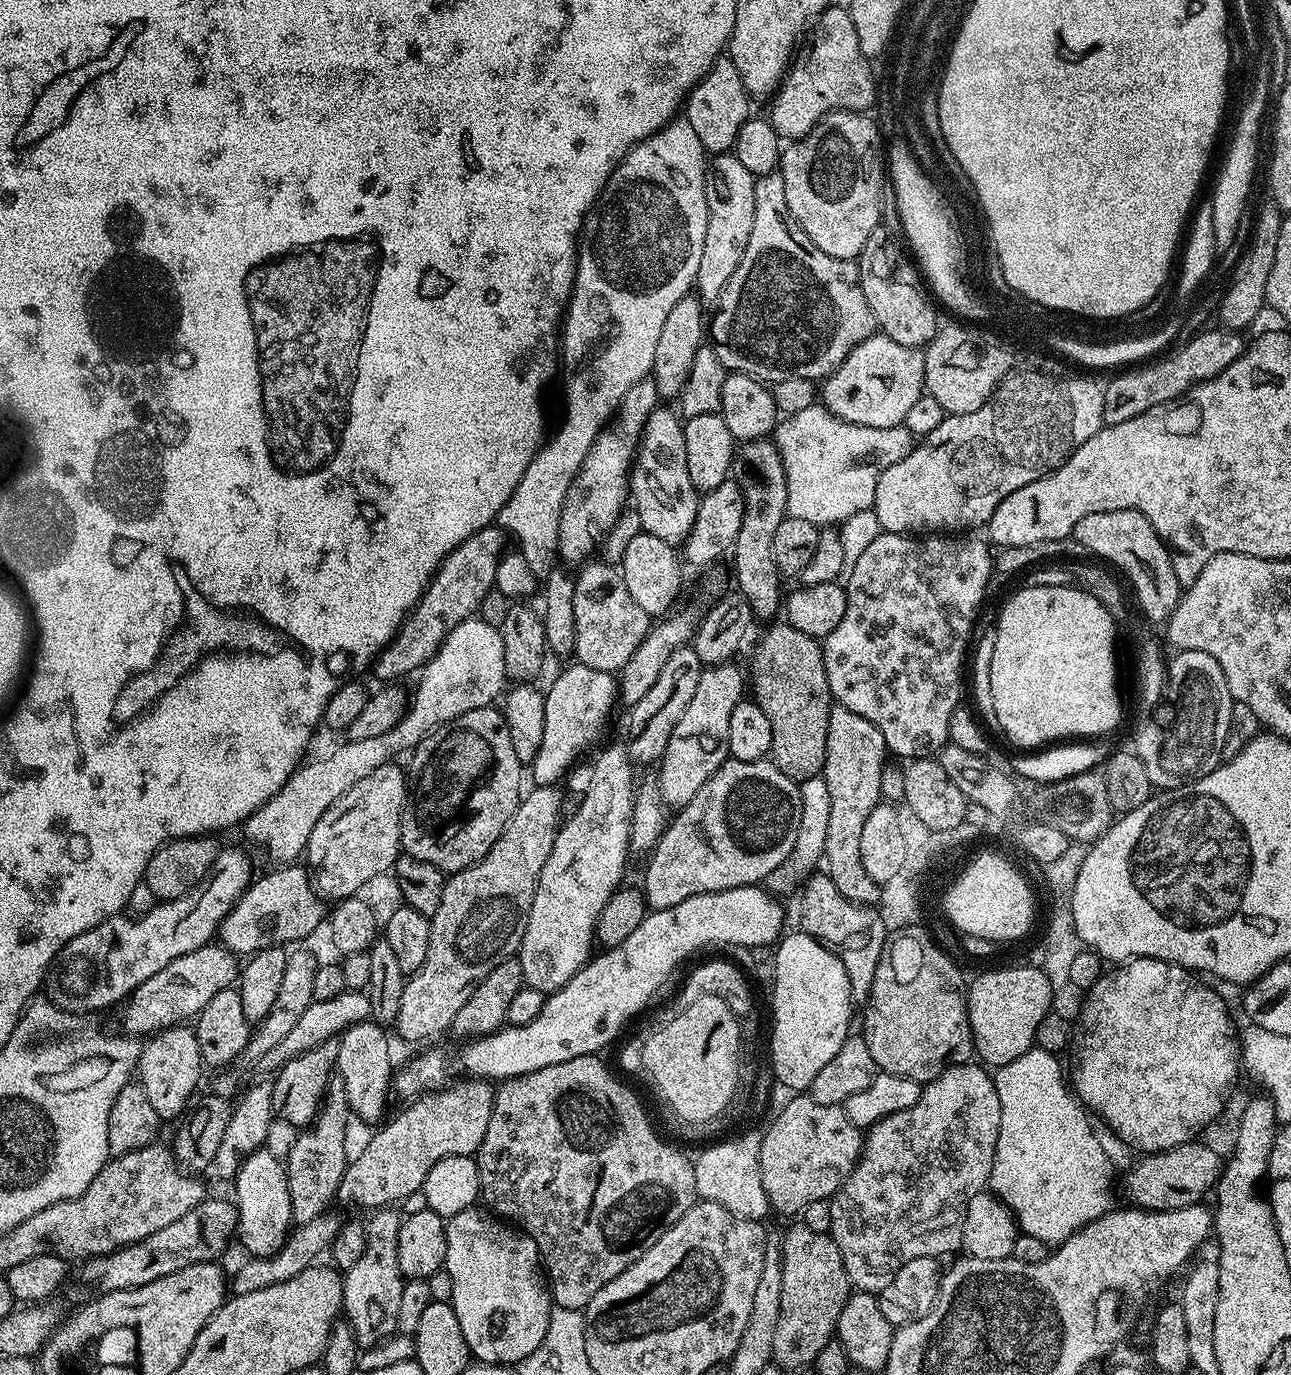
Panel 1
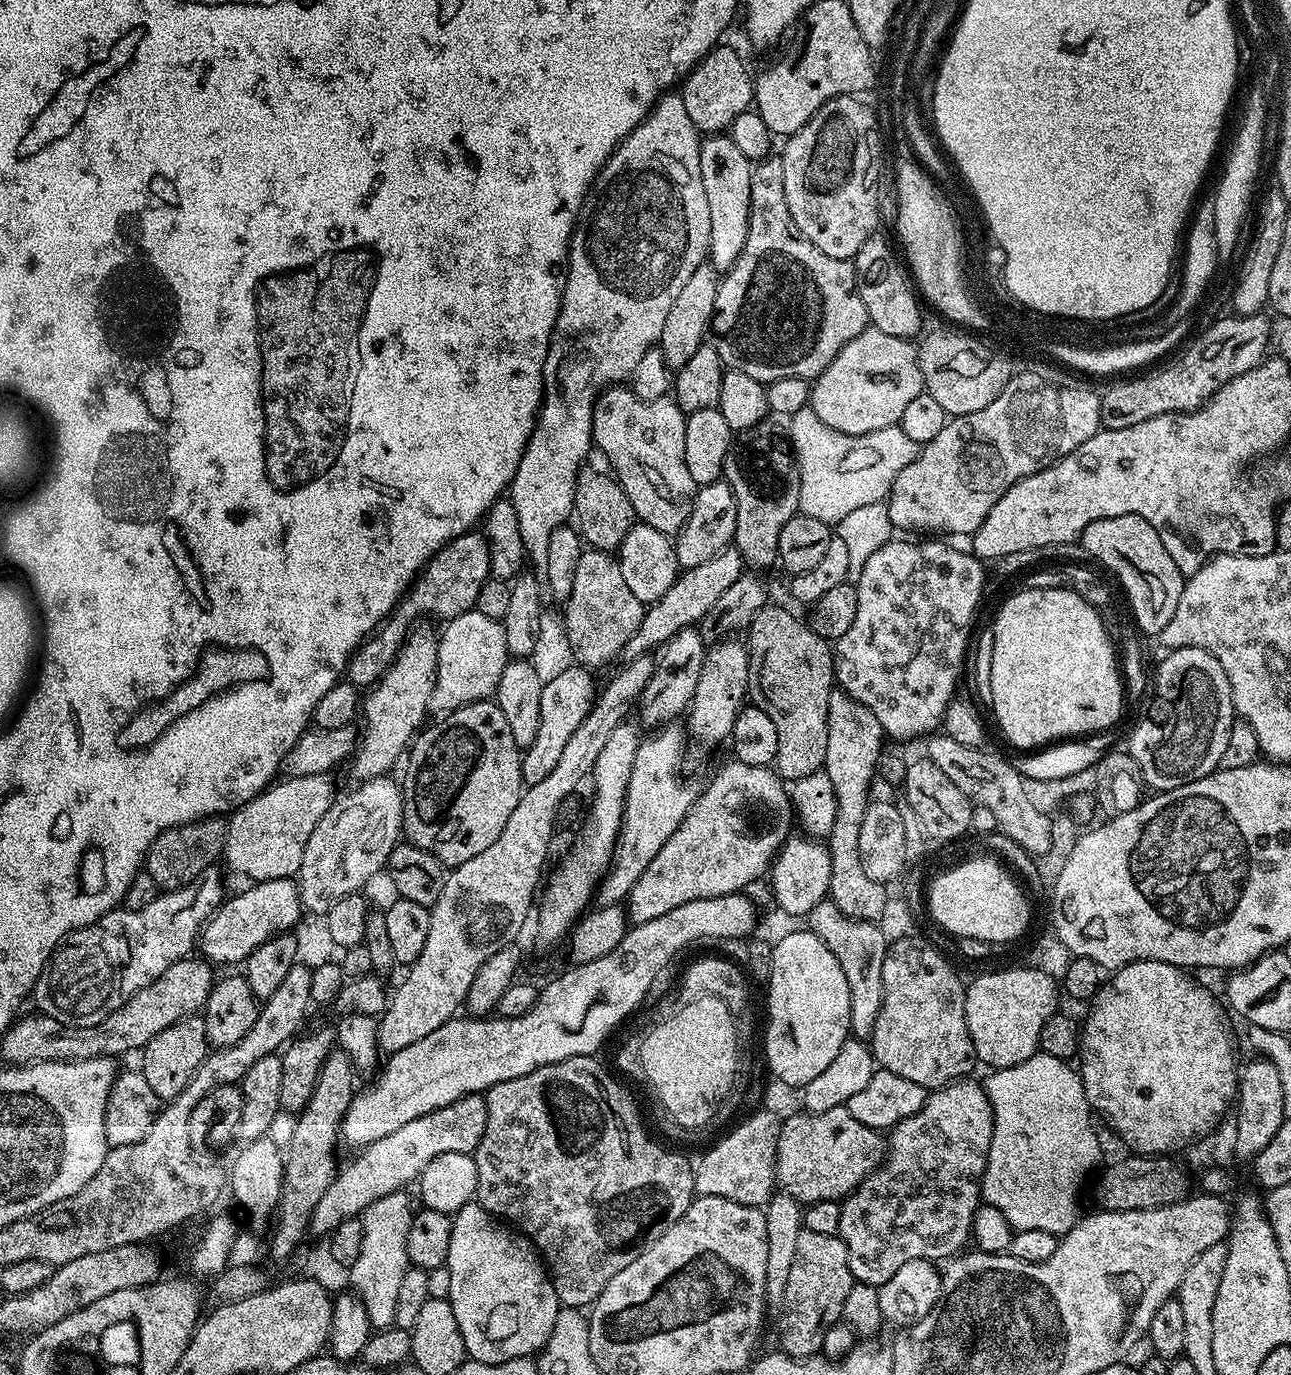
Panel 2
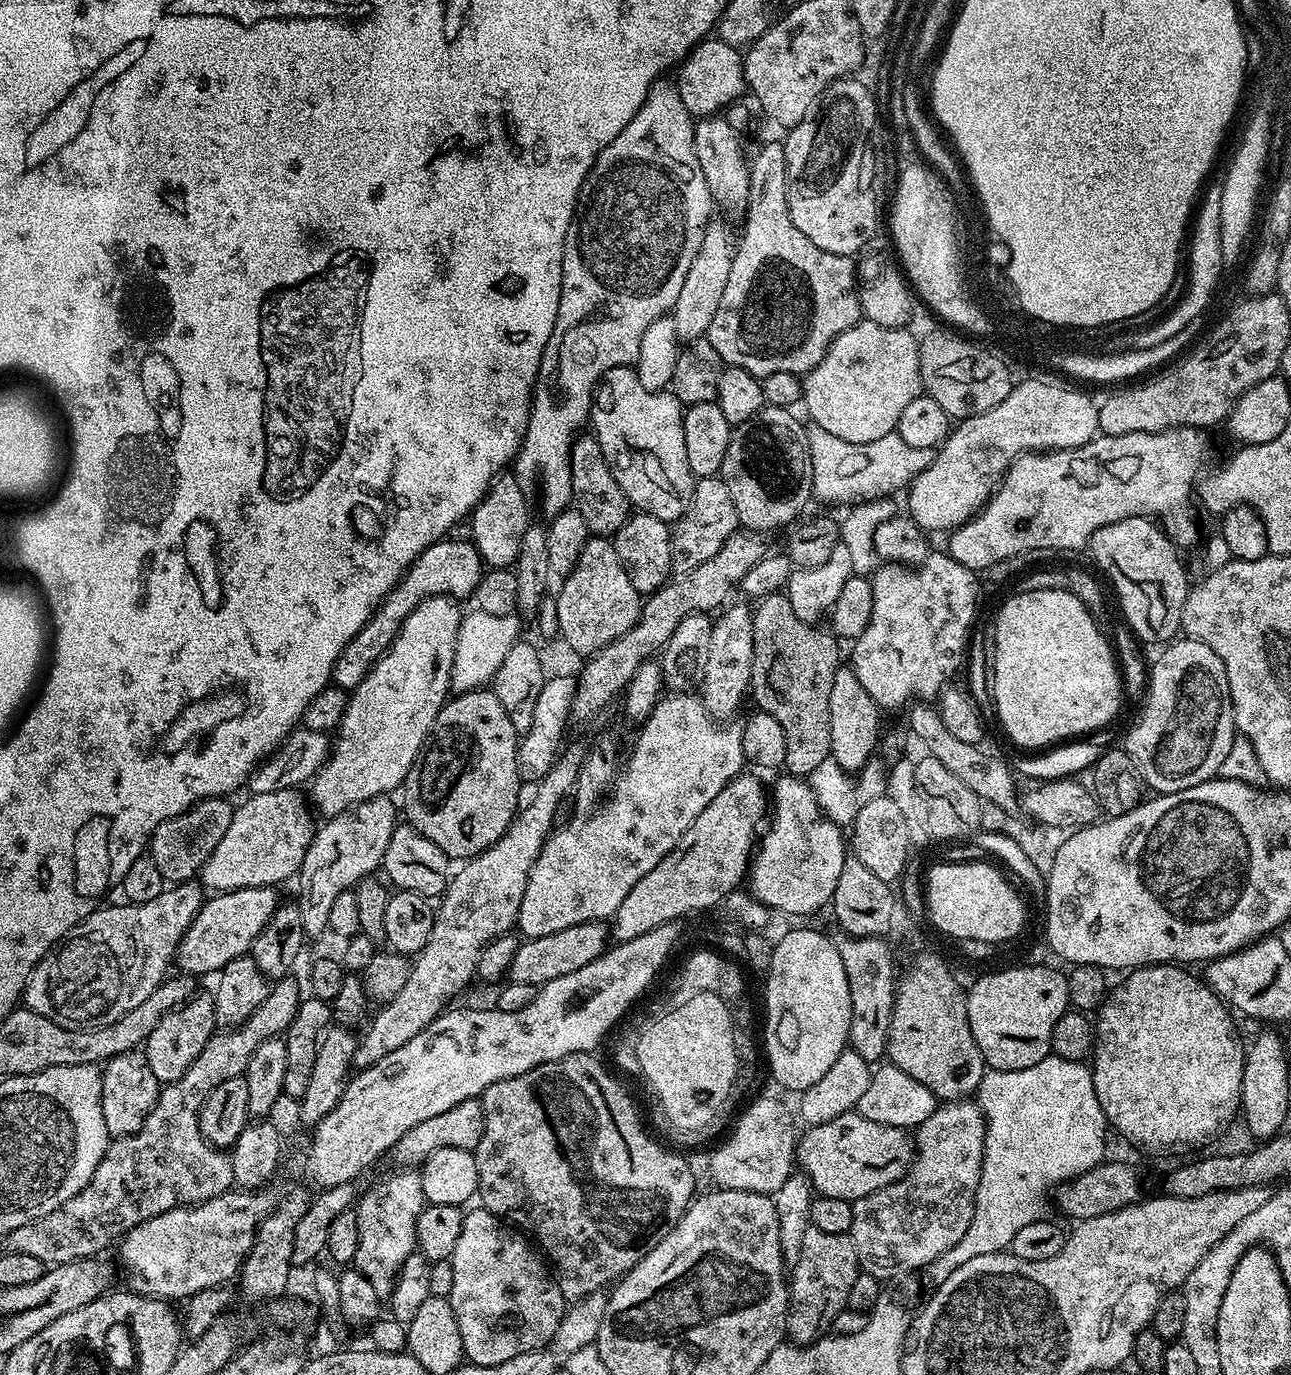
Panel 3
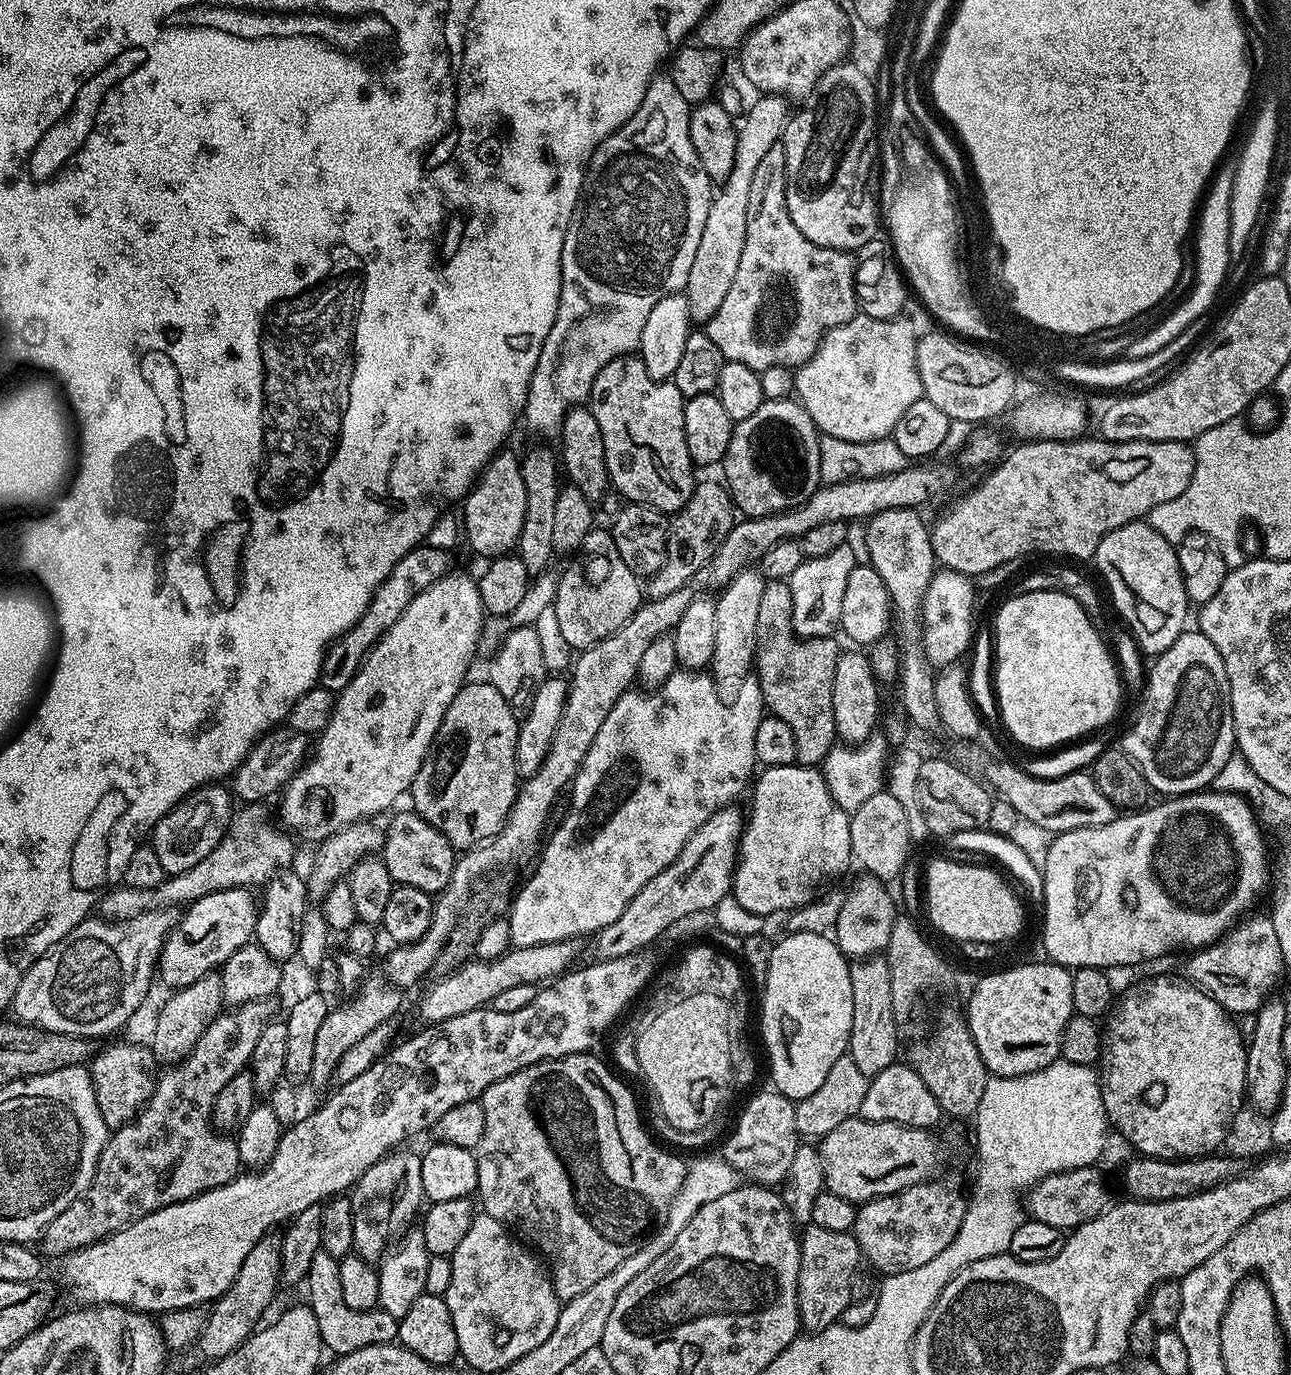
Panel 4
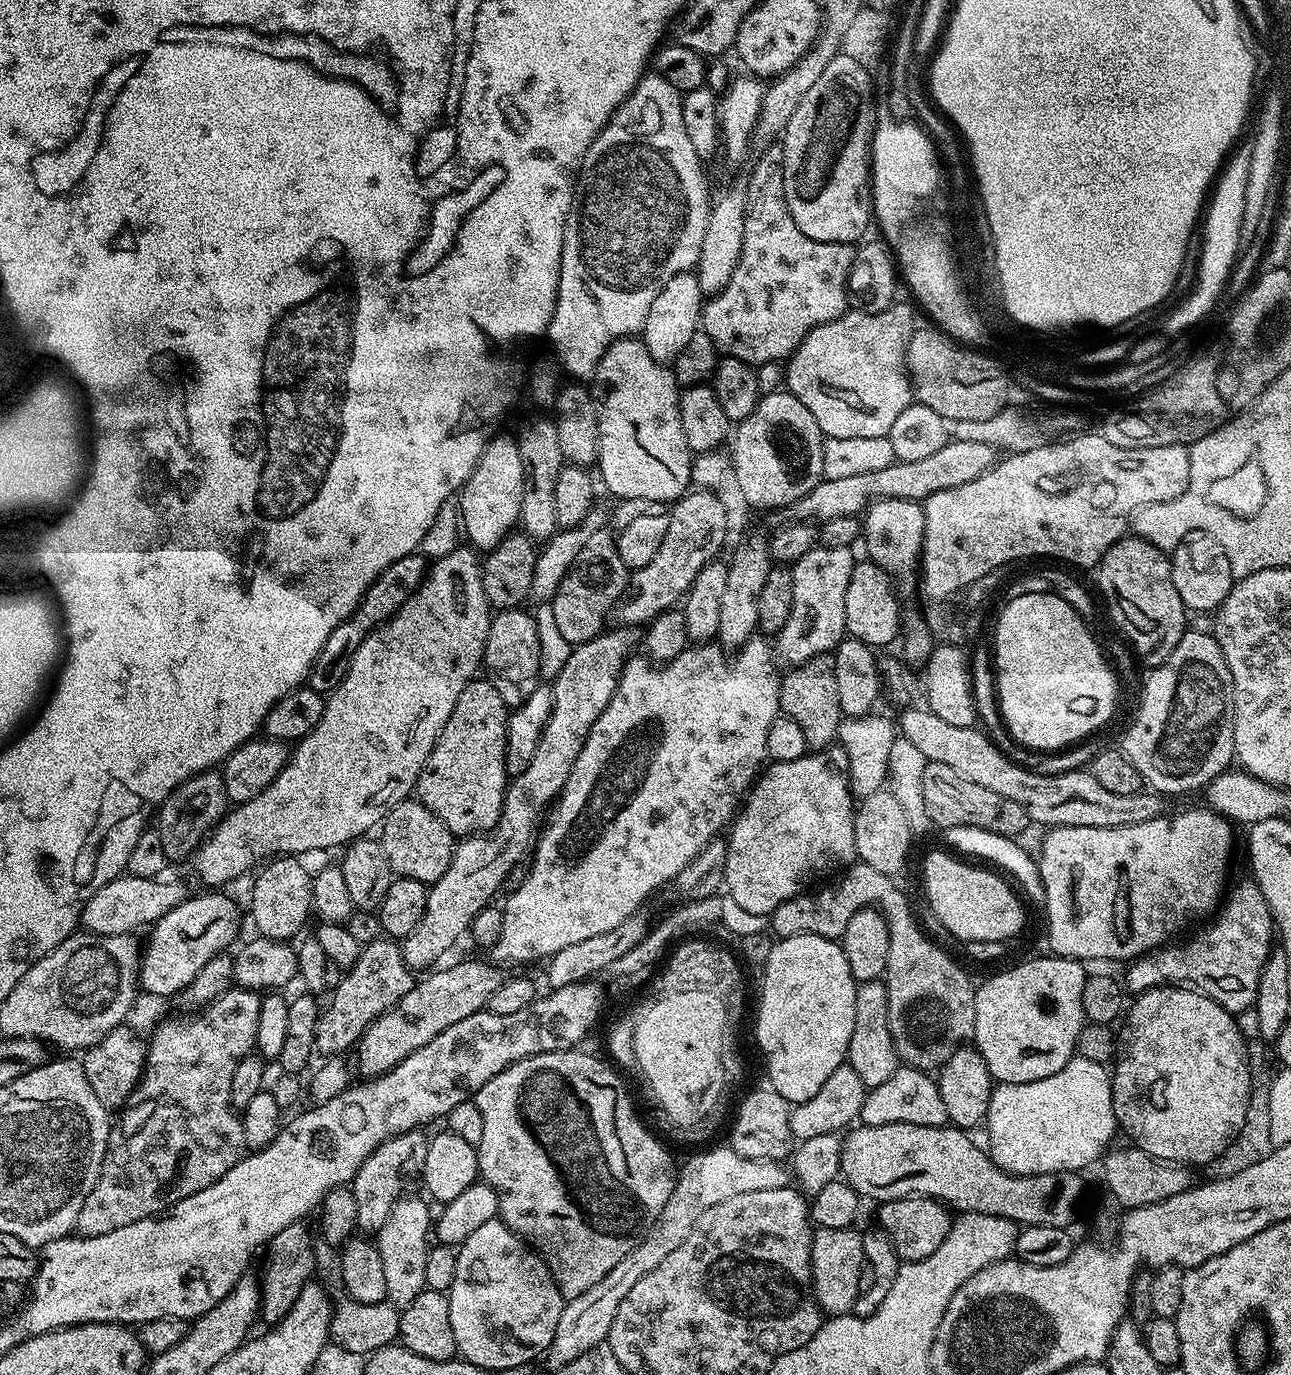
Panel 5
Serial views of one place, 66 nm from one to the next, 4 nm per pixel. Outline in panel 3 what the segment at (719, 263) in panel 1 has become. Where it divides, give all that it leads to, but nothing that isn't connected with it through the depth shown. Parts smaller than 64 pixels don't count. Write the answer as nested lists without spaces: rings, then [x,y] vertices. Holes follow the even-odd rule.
[[[720,114],[697,119],[692,125],[694,130],[694,154],[698,154],[698,166],[706,177],[706,186],[712,195],[713,205],[725,212],[729,221],[743,221],[748,212],[750,194],[749,157],[744,157],[744,144],[741,133],[730,126],[730,122]]]

